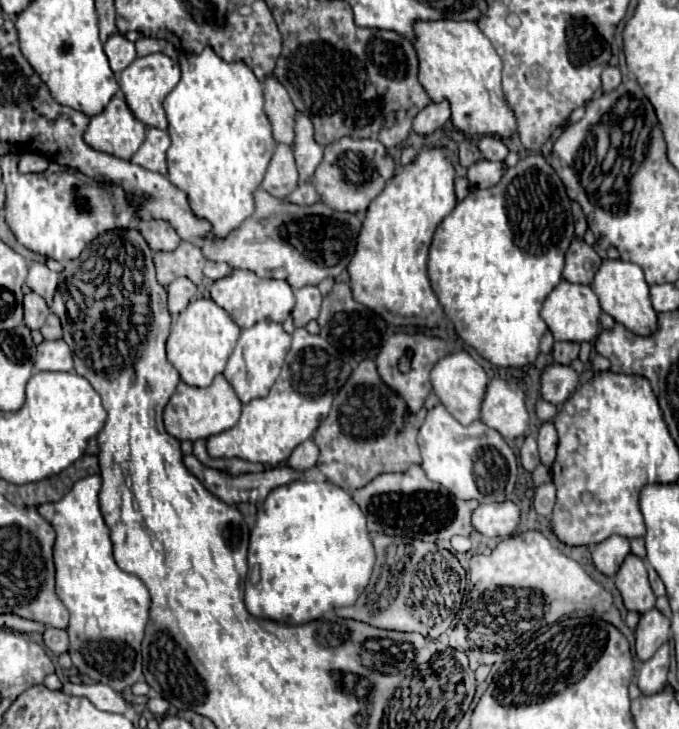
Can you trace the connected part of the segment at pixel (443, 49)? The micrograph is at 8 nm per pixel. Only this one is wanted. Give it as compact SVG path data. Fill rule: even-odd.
M416 20L414 22L414 48L420 60L420 84L428 92L432 102L440 102L442 98L450 102L452 106L452 122L458 130L466 134L496 134L502 138L508 138L516 134L516 118L512 110L508 110L508 104L504 102L502 86L500 86L500 74L502 74L502 62L496 50L492 50L492 44L488 38L480 32L478 24L472 20Z

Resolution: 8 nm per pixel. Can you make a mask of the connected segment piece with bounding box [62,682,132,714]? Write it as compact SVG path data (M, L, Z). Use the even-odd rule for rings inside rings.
M64 684L62 692L70 694L70 696L86 696L88 700L92 700L100 710L108 710L108 712L128 712L132 710L132 706L122 698L120 692L112 690L110 686L104 684L94 684L94 686L80 686L80 684Z

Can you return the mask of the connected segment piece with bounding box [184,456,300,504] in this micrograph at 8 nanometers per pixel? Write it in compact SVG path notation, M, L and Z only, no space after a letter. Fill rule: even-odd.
M186 456L184 464L192 470L196 478L220 500L228 504L240 504L240 502L262 502L270 490L294 482L300 474L296 470L288 470L288 466L270 468L258 474L238 474L230 476L220 470L208 468L200 464L196 456Z

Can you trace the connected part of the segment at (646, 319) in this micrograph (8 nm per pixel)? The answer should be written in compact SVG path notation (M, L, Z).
M604 258L594 280L592 280L592 290L596 292L600 306L606 314L610 314L616 322L624 324L630 332L648 336L658 328L656 312L652 310L650 294L648 294L648 284L644 280L644 272L640 266L624 260L610 260Z

